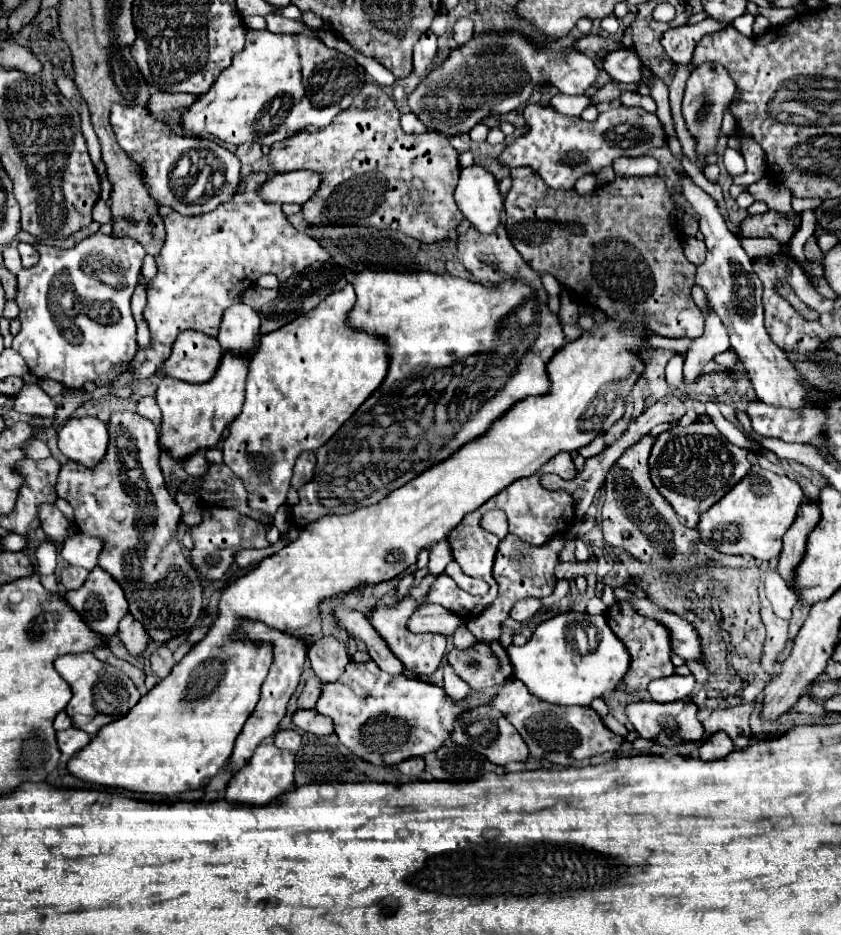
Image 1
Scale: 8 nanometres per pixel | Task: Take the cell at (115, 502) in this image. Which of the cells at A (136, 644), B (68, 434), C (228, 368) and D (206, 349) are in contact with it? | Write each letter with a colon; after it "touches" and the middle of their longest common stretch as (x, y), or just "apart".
A: touches (141, 624)
B: touches (103, 455)
C: touches (158, 438)
D: apart

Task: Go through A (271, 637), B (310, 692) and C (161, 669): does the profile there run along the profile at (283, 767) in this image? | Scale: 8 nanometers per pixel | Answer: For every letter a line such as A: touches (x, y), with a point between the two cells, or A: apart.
A: touches (251, 759)
B: apart
C: apart

